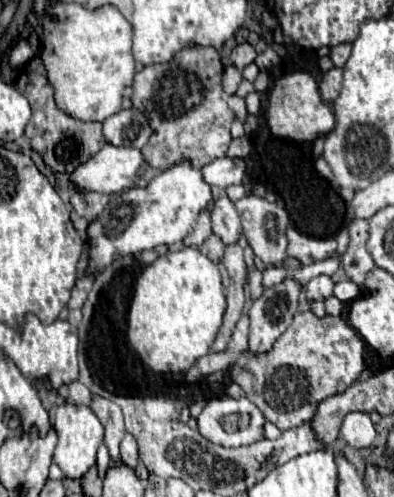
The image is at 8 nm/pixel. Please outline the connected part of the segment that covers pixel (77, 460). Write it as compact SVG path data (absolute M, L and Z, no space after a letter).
M74 403L58 405L56 415L54 415L54 427L58 431L58 445L54 449L54 461L62 469L64 477L80 479L80 475L84 475L84 471L88 471L88 467L96 463L96 451L104 439L104 427L96 419L90 407L74 405Z

